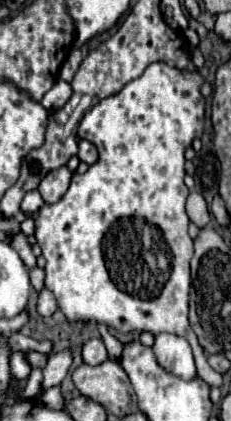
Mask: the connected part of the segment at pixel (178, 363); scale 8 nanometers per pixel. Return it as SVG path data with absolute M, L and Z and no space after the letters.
M159 333L159 335L155 335L153 351L157 355L159 365L165 371L169 371L185 381L189 381L197 375L191 345L187 343L187 339L173 335L173 333Z

